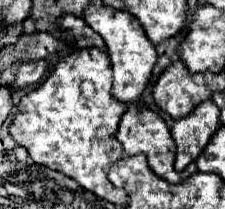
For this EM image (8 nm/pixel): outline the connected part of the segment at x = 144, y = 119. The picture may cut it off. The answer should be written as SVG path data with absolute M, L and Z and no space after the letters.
M131 104L127 108L127 112L123 114L121 118L121 124L119 124L119 130L117 130L117 140L123 144L123 150L127 156L135 156L135 154L145 154L147 156L147 162L151 166L151 170L169 180L171 184L179 184L183 182L185 178L189 178L193 172L197 172L197 166L189 166L189 170L183 170L183 172L175 172L173 170L173 160L175 160L175 142L173 138L169 136L169 128L165 124L165 120L155 114L153 110L145 108L145 106L137 106L137 104Z

